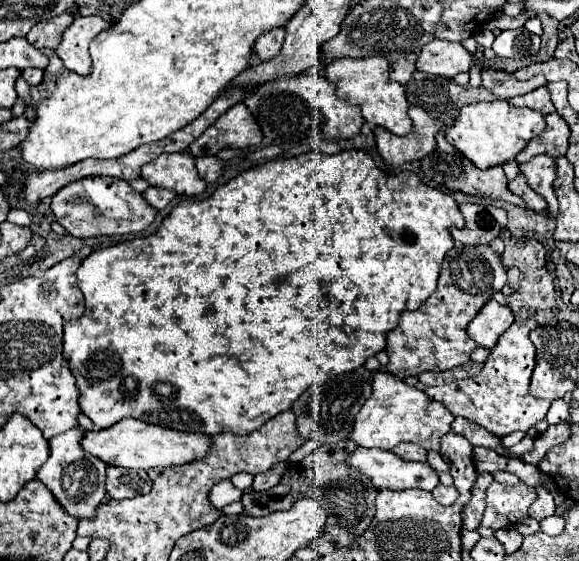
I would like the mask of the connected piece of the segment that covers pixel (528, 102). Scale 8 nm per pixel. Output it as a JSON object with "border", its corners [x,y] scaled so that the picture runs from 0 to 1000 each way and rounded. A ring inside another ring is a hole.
{"border":[[[931,155],[931,159],[924,159],[924,162],[917,162],[917,166],[900,169],[900,173],[886,173],[886,176],[879,176],[879,184],[889,187],[889,191],[924,194],[924,198],[931,198],[931,201],[938,201],[938,205],[959,198],[959,191],[955,191],[955,184],[952,184],[952,176],[948,176],[948,159],[945,159],[945,155]]]}

